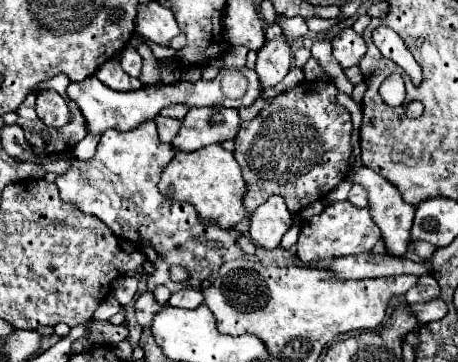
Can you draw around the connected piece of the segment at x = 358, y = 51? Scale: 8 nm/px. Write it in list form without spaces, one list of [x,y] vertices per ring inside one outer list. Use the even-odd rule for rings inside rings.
[[[352,27],[342,29],[332,39],[332,55],[340,63],[342,69],[358,65],[358,61],[362,59],[364,53],[366,53],[366,43]]]

